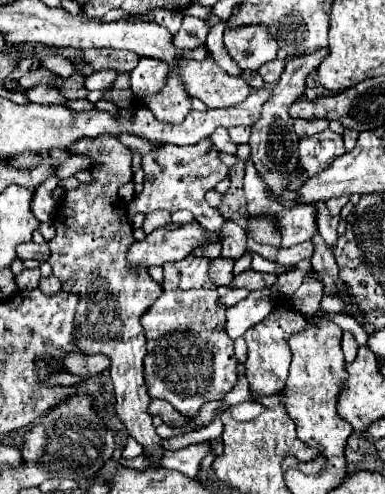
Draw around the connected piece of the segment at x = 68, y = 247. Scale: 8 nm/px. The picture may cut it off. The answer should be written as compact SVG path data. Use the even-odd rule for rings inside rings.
M99 135L97 139L81 139L73 143L71 151L87 153L95 159L97 167L91 171L95 181L65 191L53 219L57 233L49 241L49 265L53 267L53 275L63 283L63 291L79 295L73 327L79 351L105 353L111 359L111 379L117 397L115 411L125 423L129 435L143 445L145 457L157 465L165 449L161 445L163 439L155 433L155 425L147 413L149 395L143 379L143 357L147 351L145 333L139 321L147 307L159 299L161 285L157 285L145 269L129 269L125 261L129 243L133 243L135 237L127 219L125 201L117 191L133 179L131 149L113 135Z

